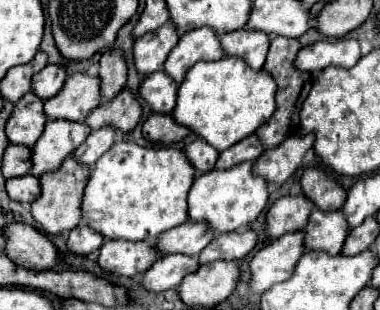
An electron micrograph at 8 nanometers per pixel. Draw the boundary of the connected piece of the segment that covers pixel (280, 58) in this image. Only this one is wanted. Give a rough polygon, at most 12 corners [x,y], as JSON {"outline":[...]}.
{"outline":[[273,37],[265,69],[275,77],[277,111],[257,129],[265,149],[297,129],[311,73],[293,65],[299,39]]}

